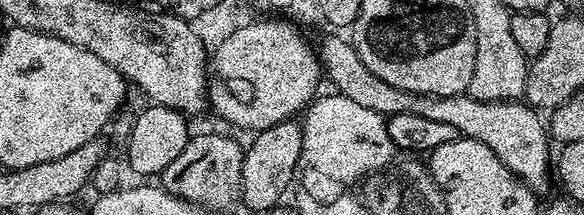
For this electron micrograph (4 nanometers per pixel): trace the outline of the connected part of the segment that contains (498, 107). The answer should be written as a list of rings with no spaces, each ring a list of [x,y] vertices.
[[[329,34],[333,35],[322,37],[321,47],[319,43],[319,62],[324,78],[333,82],[332,90],[336,94],[351,97],[351,101],[356,101],[357,104],[364,105],[367,109],[375,109],[375,113],[386,117],[395,113],[415,113],[419,117],[428,117],[430,121],[443,121],[443,125],[455,125],[464,138],[483,141],[483,145],[487,145],[487,149],[491,149],[491,153],[495,153],[495,157],[499,157],[499,161],[503,161],[503,165],[507,165],[507,169],[511,169],[511,173],[515,173],[517,179],[523,180],[534,195],[544,196],[544,191],[549,187],[549,179],[551,183],[551,151],[549,155],[551,136],[547,130],[546,120],[540,119],[537,116],[540,114],[528,103],[524,101],[479,101],[467,93],[451,97],[435,97],[434,95],[416,95],[407,93],[403,89],[395,89],[395,85],[387,85],[387,81],[375,77],[375,73],[371,73],[371,69],[367,69],[367,65],[363,65],[352,42],[346,36],[345,39],[341,36],[344,34]]]

